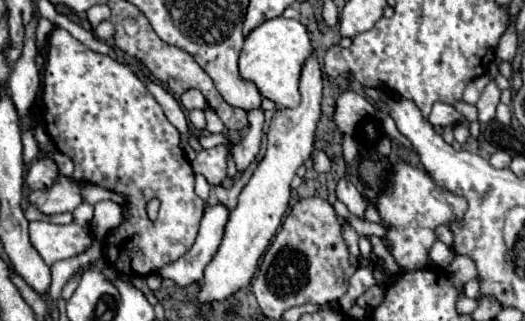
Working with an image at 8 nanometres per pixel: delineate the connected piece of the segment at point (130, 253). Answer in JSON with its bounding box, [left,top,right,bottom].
[42,26,204,276]

